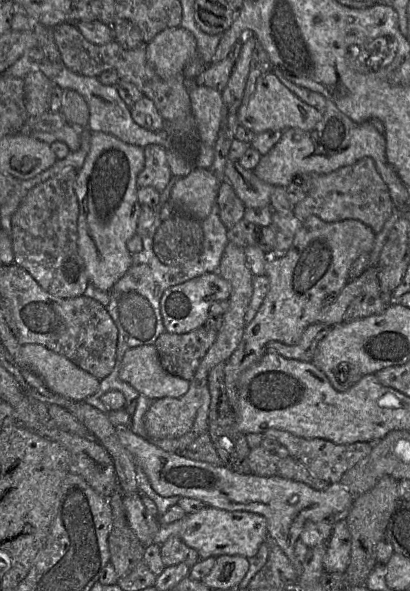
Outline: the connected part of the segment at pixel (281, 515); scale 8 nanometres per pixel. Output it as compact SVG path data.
M127 426L116 427L119 441L134 458L136 465L147 475L153 490L163 497L180 496L198 499L207 506L227 511L248 511L267 520L268 536L282 549L300 575L300 565L294 547L306 521L319 522L341 518L350 510L355 496L340 483L316 490L303 482L279 476L239 474L224 465L195 461L180 453L167 452L136 435Z

